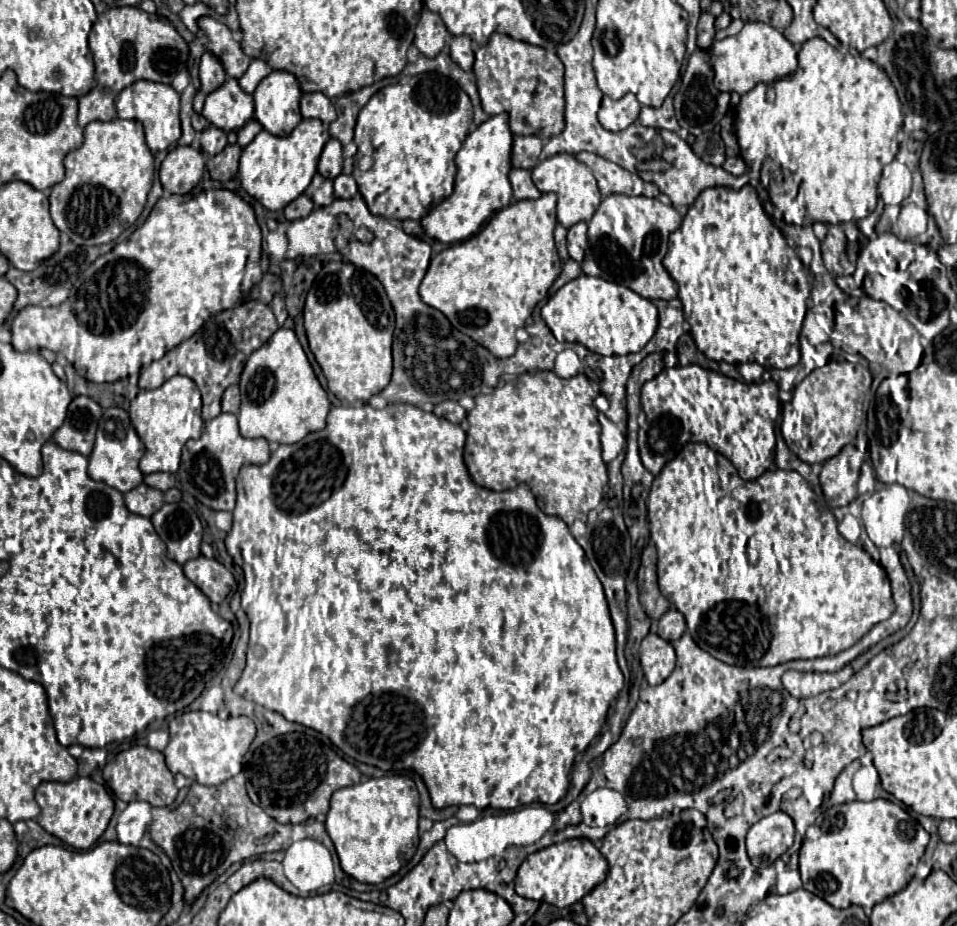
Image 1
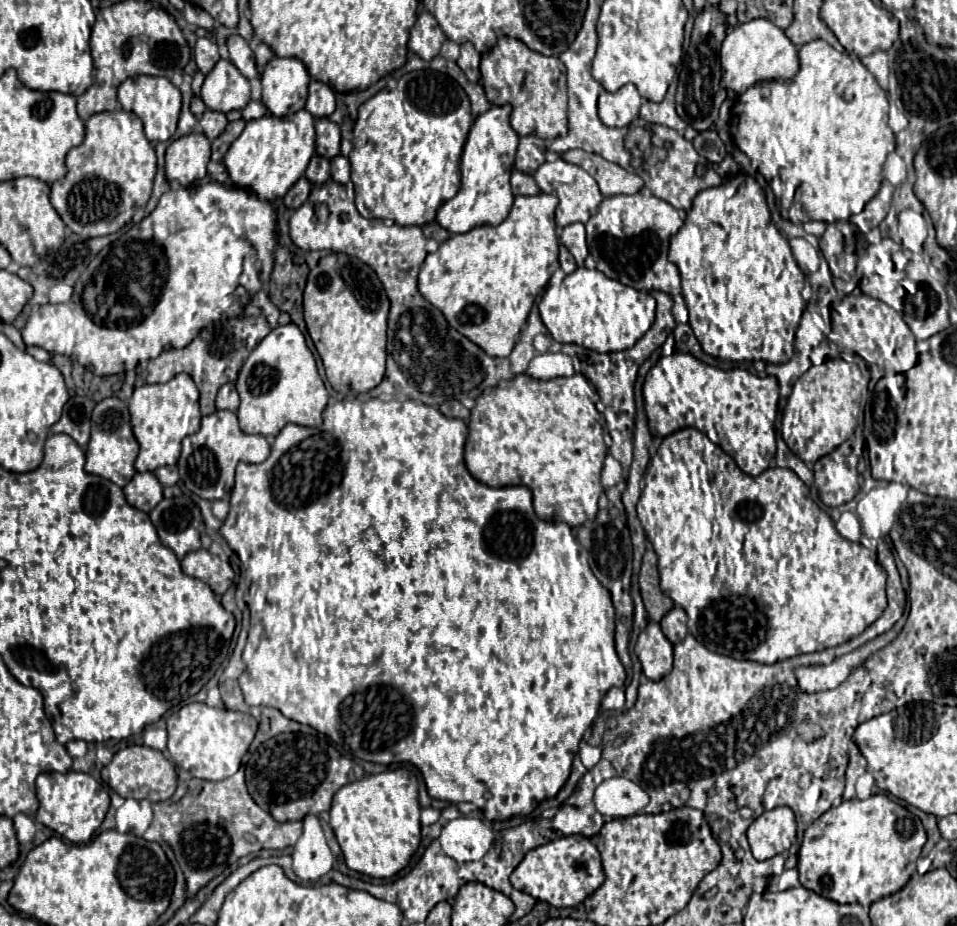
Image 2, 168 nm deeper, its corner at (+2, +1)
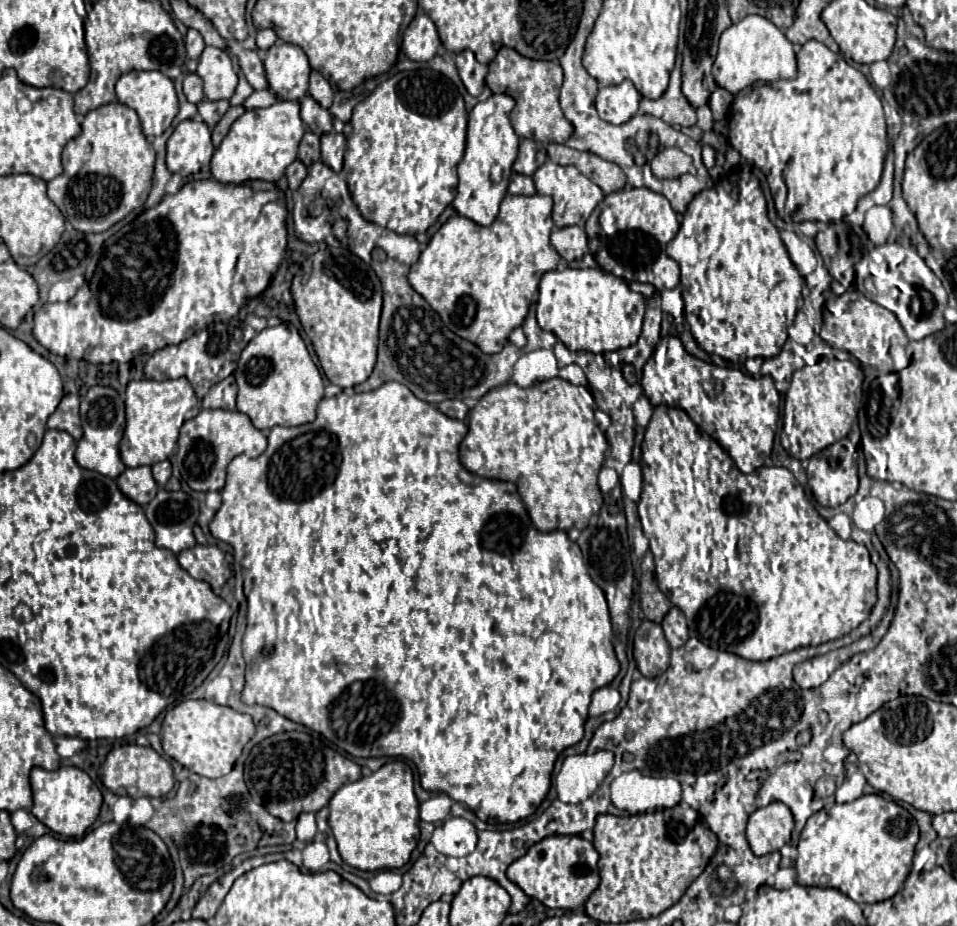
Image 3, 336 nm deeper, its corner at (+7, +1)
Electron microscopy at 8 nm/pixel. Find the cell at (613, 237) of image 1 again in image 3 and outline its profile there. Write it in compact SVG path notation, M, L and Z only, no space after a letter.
M624 187L606 195L586 223L588 247L600 269L630 281L652 283L658 291L674 289L680 283L678 263L666 255L668 241L678 233L678 215L668 199L650 189Z

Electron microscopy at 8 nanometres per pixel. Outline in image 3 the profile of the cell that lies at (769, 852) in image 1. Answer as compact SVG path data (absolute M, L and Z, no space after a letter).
M774 801L762 809L756 809L746 827L746 839L754 855L768 855L780 851L790 843L790 833L794 829L794 817L784 803Z

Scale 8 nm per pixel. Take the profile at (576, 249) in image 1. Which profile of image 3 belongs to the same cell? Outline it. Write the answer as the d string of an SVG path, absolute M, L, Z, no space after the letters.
M576 225L554 229L550 243L558 251L558 255L568 263L580 259L588 251L586 231L582 227L576 227Z

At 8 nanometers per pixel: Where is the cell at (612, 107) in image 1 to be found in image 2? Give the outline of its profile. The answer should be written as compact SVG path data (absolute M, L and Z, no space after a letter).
M625 85L615 93L603 91L599 95L599 117L607 127L627 127L637 119L641 95L635 85Z

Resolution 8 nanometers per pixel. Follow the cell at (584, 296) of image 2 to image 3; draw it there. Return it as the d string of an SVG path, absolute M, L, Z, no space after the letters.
M562 267L542 275L538 287L538 325L554 333L570 351L602 353L634 345L640 337L646 299L630 291L624 279L602 269Z

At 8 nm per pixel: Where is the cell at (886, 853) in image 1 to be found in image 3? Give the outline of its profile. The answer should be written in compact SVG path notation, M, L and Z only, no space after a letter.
M862 795L852 803L834 803L814 813L800 833L796 881L806 887L834 887L856 903L886 901L902 889L912 869L916 843L916 819L882 795Z

